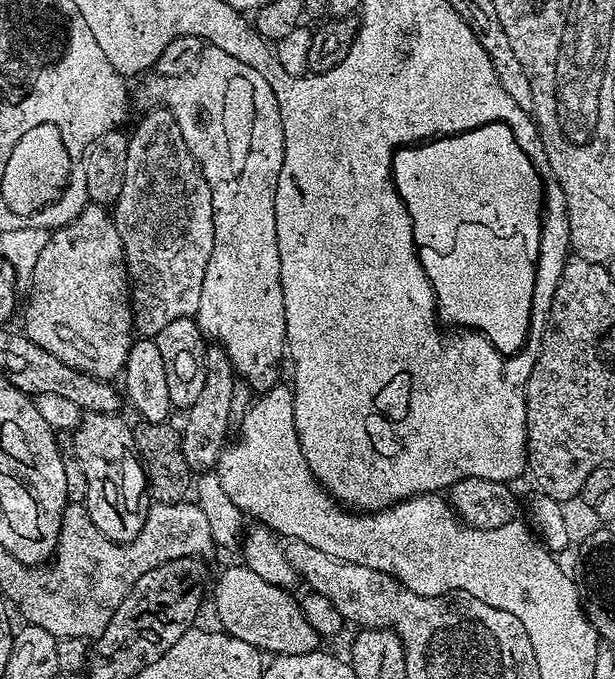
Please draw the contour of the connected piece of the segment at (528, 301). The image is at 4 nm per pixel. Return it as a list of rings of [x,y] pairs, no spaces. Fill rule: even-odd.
[[[480,124],[474,130],[460,132],[456,136],[441,136],[407,148],[400,148],[392,159],[392,180],[396,184],[402,202],[408,208],[408,213],[412,219],[412,229],[418,237],[416,253],[420,259],[420,264],[430,278],[432,289],[436,295],[436,307],[442,313],[443,319],[445,321],[447,321],[446,319],[453,320],[456,323],[453,325],[459,326],[461,329],[480,333],[495,346],[497,353],[504,356],[513,356],[514,353],[520,351],[524,347],[524,341],[528,339],[528,327],[532,317],[534,274],[536,273],[536,259],[540,245],[540,217],[544,207],[544,185],[534,170],[530,158],[526,158],[526,154],[522,154],[522,146],[518,146],[510,126]],[[439,244],[444,247],[444,252],[436,252],[436,247]]]

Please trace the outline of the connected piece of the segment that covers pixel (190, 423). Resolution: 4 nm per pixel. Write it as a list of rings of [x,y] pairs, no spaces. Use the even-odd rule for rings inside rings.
[[[212,346],[204,353],[204,369],[206,382],[202,386],[202,395],[194,406],[186,409],[188,416],[184,420],[184,428],[180,432],[182,454],[186,454],[188,469],[194,474],[211,473],[220,461],[220,455],[229,443],[228,419],[232,416],[232,403],[236,400],[236,384],[238,377],[228,361],[226,350],[219,346]]]

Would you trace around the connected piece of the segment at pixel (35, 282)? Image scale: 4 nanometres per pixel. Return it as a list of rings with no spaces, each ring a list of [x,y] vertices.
[[[95,202],[89,203],[81,207],[78,218],[55,229],[49,235],[46,247],[42,249],[42,255],[34,266],[30,287],[32,289],[28,292],[28,305],[24,308],[22,325],[22,331],[30,338],[30,342],[42,346],[42,350],[50,350],[54,358],[62,358],[66,366],[74,366],[74,370],[82,370],[99,380],[111,381],[123,373],[124,363],[134,339],[132,298],[128,265],[124,263],[122,238],[109,209],[107,212]]]

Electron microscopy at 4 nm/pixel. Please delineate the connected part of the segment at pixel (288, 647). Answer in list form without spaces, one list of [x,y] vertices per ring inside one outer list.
[[[237,562],[233,568],[226,569],[216,580],[216,616],[220,619],[219,627],[228,635],[259,648],[261,653],[272,656],[307,657],[307,652],[314,651],[319,644],[322,644],[322,637],[310,626],[310,622],[306,622],[300,609],[300,600],[291,595],[293,593],[289,589],[271,585],[246,568],[243,563]]]

